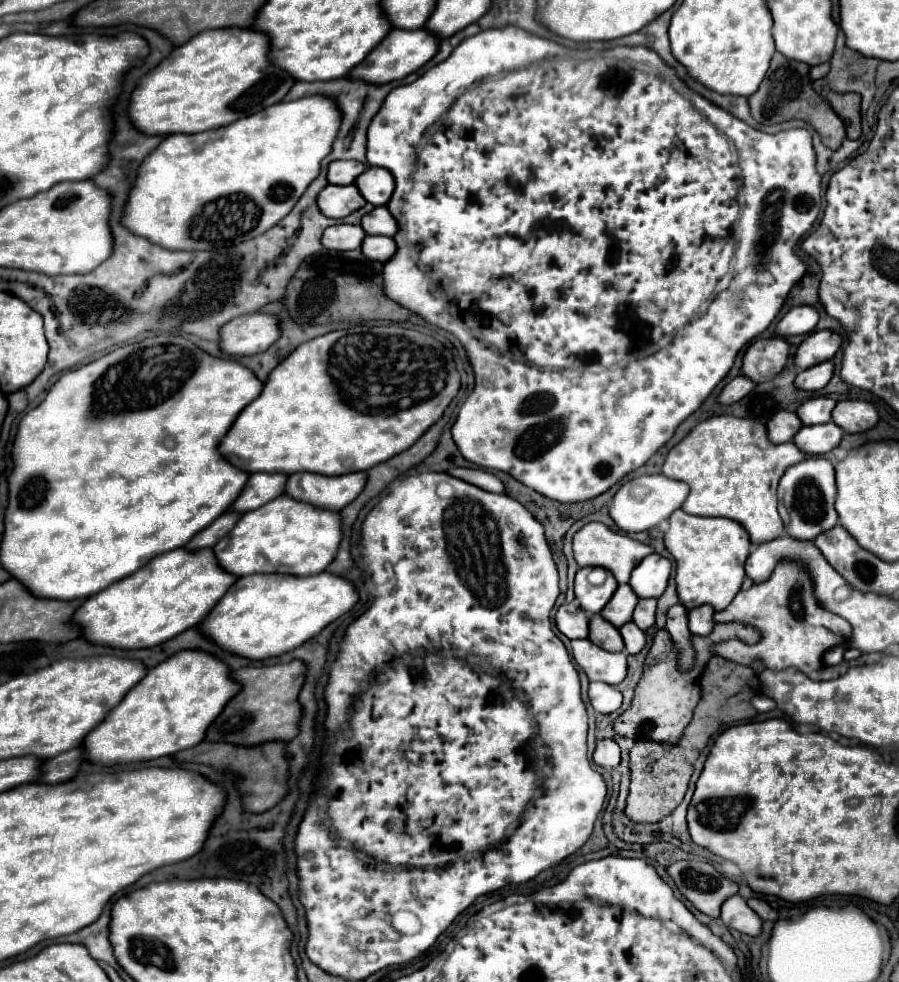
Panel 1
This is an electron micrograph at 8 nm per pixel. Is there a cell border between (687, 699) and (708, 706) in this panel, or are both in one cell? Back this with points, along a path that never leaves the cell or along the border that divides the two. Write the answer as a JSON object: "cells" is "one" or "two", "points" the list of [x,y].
{"cells":"two","points":[[633,742],[651,740],[677,744],[685,727],[691,722],[695,707],[701,700],[701,675],[707,663],[716,654]]}

